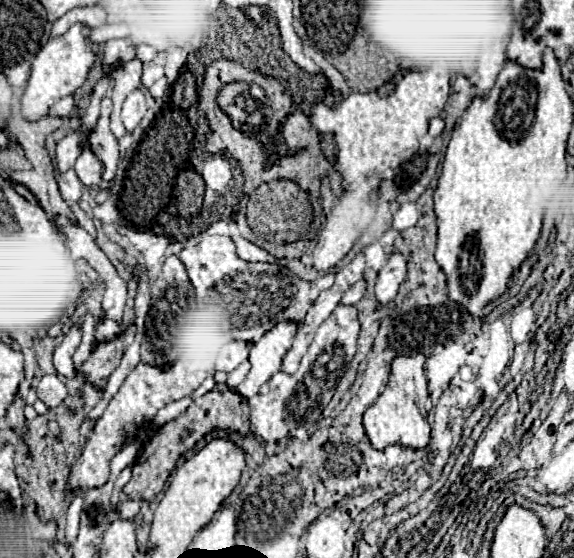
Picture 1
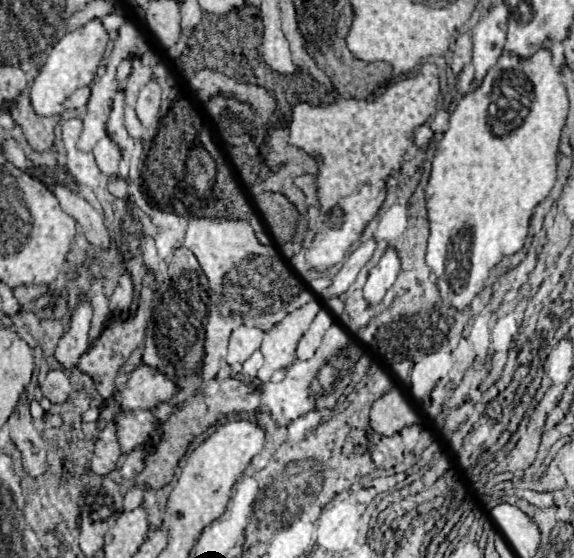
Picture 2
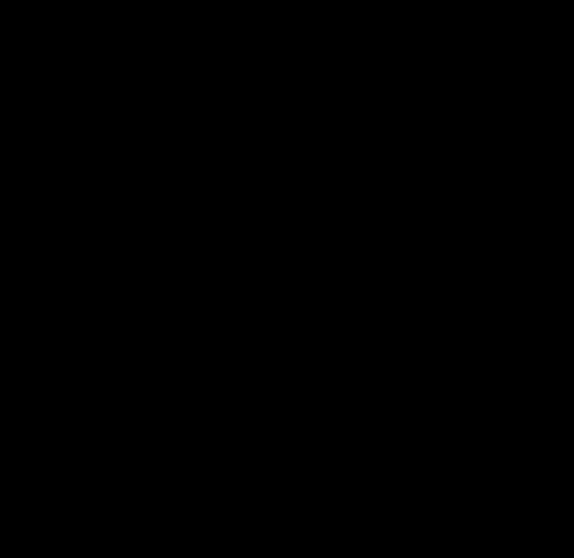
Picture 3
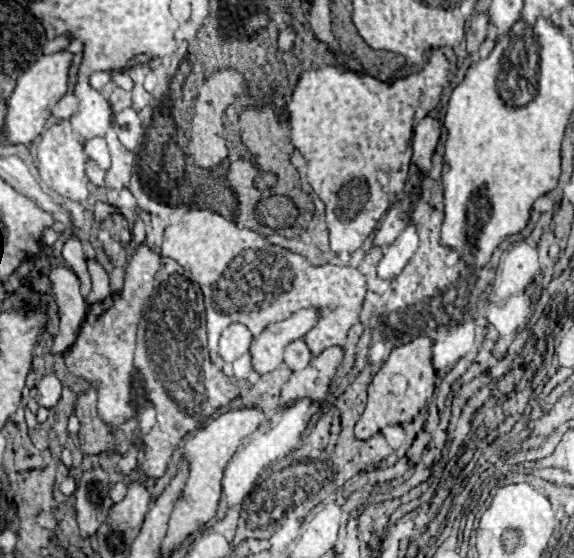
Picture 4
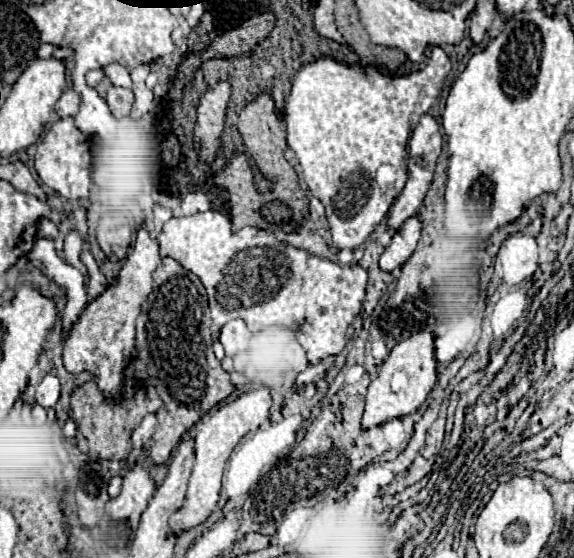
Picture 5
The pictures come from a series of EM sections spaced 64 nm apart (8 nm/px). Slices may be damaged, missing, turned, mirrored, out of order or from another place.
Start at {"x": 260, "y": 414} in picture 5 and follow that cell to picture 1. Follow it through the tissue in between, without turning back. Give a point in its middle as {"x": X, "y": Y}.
{"x": 201, "y": 484}

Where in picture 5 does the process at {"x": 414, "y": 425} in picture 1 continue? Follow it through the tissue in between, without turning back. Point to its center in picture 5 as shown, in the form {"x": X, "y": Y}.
{"x": 404, "y": 382}

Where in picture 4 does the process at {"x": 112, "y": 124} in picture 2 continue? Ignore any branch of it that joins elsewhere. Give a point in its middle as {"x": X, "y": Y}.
{"x": 97, "y": 149}

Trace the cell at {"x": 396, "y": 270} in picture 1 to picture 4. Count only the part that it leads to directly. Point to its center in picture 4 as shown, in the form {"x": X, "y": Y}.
{"x": 395, "y": 259}

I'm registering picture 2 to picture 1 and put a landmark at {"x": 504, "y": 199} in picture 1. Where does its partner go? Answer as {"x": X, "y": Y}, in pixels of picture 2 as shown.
{"x": 494, "y": 206}

